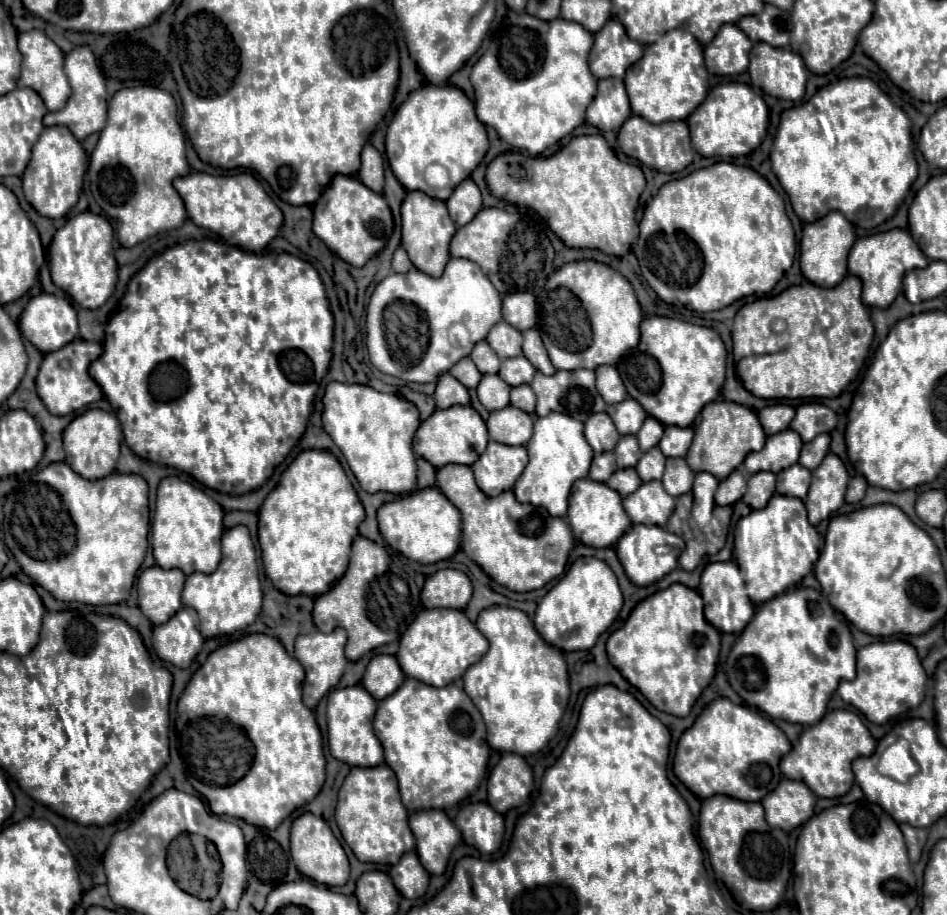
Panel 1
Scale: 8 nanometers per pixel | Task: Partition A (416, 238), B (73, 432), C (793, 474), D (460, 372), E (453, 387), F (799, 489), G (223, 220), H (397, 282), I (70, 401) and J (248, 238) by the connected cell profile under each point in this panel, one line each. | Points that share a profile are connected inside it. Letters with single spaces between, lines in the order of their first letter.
A
B
C F
D
E
G J
H
I

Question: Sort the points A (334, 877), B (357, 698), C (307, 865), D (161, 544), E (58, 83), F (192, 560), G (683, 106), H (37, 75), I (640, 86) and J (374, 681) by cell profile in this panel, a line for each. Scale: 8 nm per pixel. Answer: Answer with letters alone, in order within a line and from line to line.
A C
B
D F
E H
G I
J

